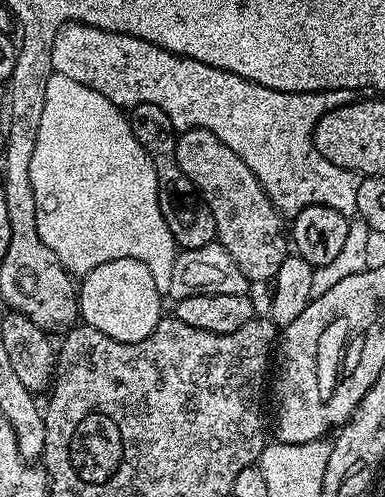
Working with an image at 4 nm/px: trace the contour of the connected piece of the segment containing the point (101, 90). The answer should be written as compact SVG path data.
M70 22L57 30L53 38L51 66L55 72L65 74L65 78L73 78L73 82L81 82L89 86L89 90L97 90L97 94L105 94L105 98L119 108L130 110L142 104L161 106L161 110L169 114L169 122L173 122L176 130L204 128L217 134L217 138L221 138L221 142L225 142L225 146L229 146L229 150L233 150L233 154L237 154L237 158L253 170L257 182L261 182L265 194L284 217L293 218L309 206L329 206L349 218L356 215L360 177L341 166L333 166L329 158L321 158L313 139L319 119L329 114L329 110L337 110L357 99L350 88L332 92L278 92L223 68L178 56L141 38Z

